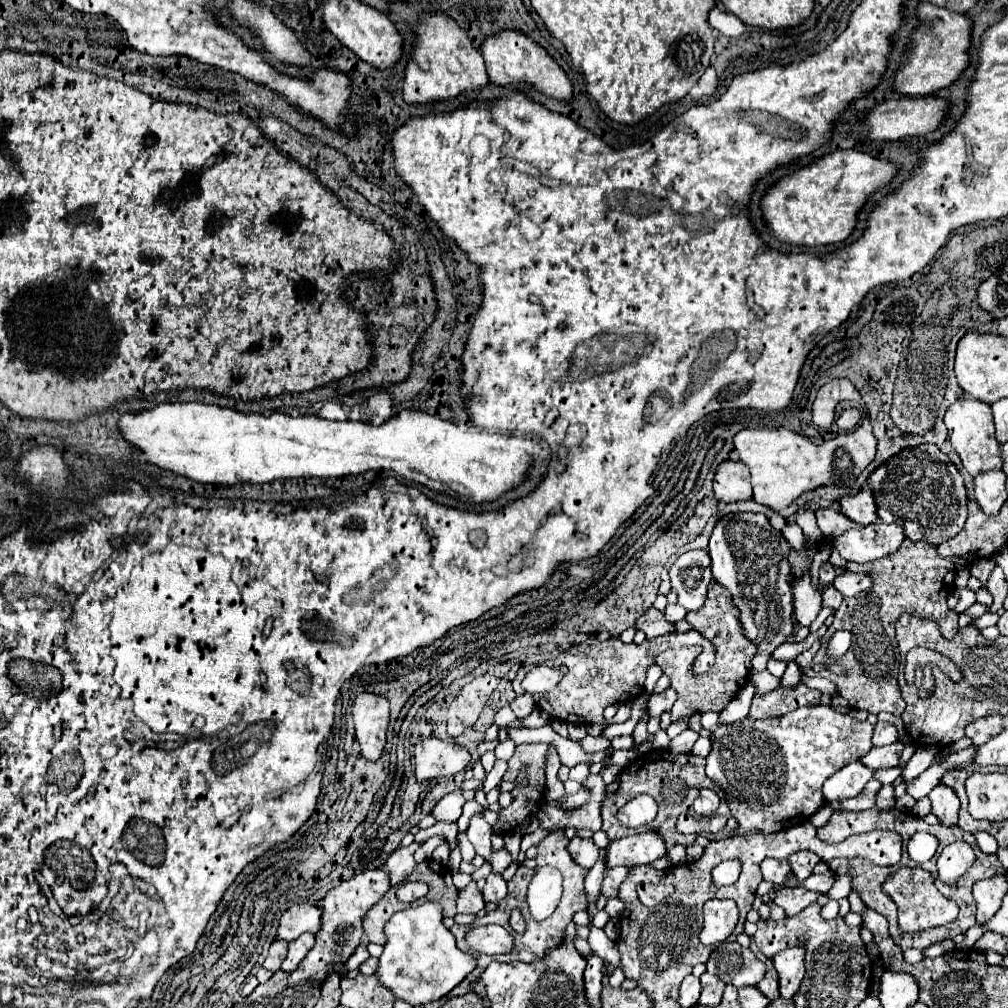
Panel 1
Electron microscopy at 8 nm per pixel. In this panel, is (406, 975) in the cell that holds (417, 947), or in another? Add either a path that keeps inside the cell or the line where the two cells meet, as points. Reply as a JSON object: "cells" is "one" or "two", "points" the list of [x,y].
{"cells":"one","points":[[415,962]]}

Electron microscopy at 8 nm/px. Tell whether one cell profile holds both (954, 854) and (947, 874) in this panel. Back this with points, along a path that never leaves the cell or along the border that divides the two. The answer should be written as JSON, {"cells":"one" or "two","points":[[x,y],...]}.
{"cells":"one","points":[[951,870]]}

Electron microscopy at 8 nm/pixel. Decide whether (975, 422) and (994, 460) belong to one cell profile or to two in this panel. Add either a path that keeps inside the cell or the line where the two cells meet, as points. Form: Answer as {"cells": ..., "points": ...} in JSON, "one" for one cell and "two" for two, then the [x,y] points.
{"cells":"one","points":[[990,461]]}

